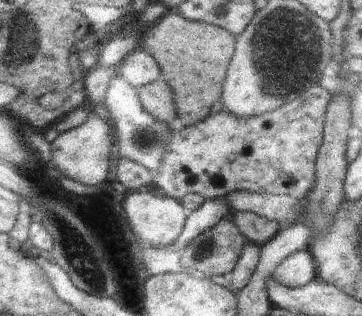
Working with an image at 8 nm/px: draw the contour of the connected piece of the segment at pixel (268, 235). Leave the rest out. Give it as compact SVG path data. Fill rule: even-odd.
M236 212L234 224L243 234L246 242L254 244L266 244L278 234L279 224L270 222L263 216L252 212Z

